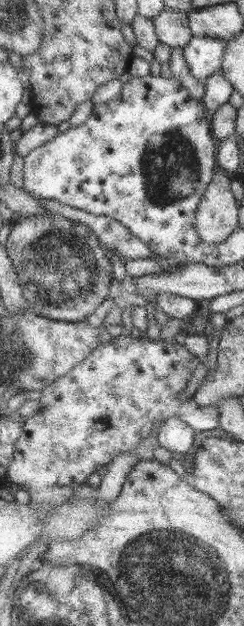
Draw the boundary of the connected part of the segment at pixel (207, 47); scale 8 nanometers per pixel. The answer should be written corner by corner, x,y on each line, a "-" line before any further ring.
194,36
184,49
184,55
193,75
207,80
210,75
222,70
228,43
222,39

